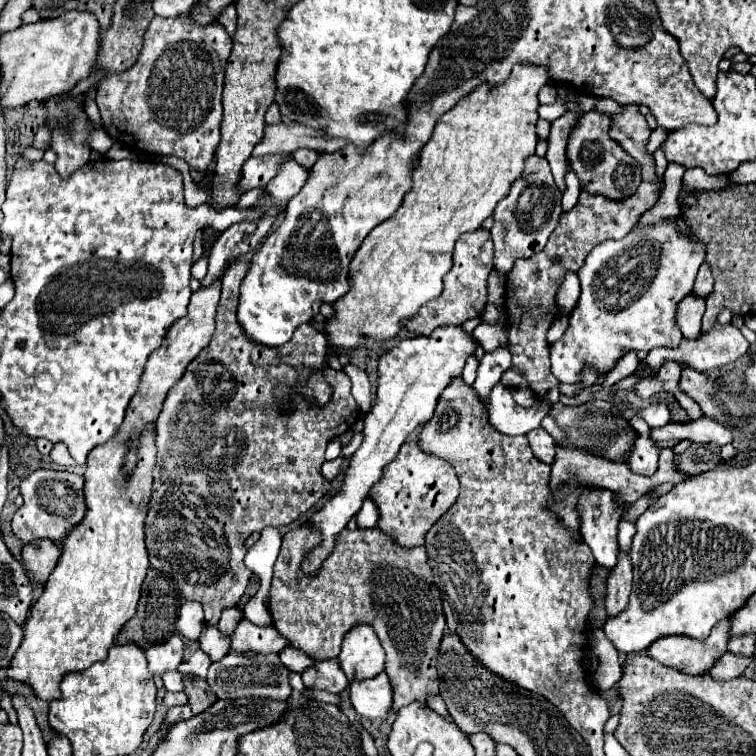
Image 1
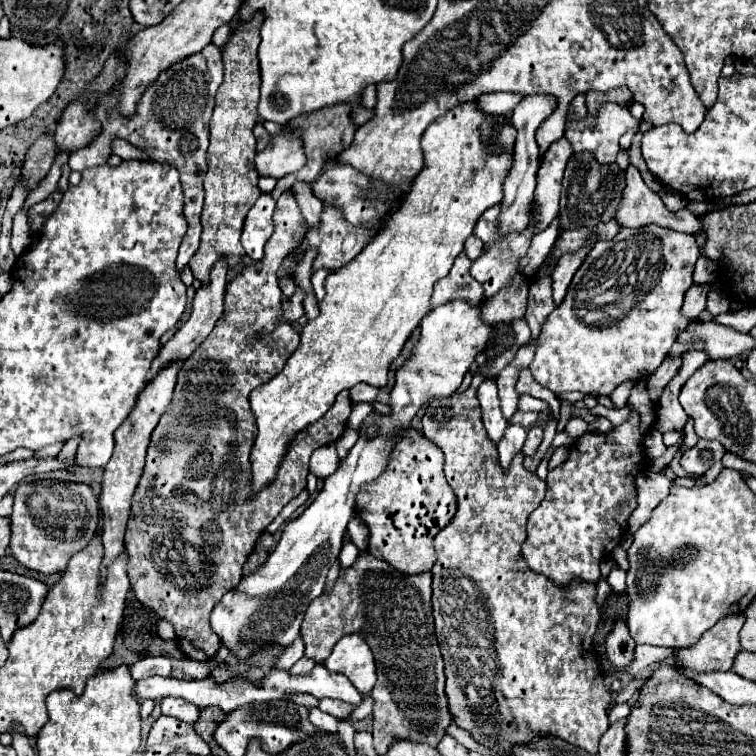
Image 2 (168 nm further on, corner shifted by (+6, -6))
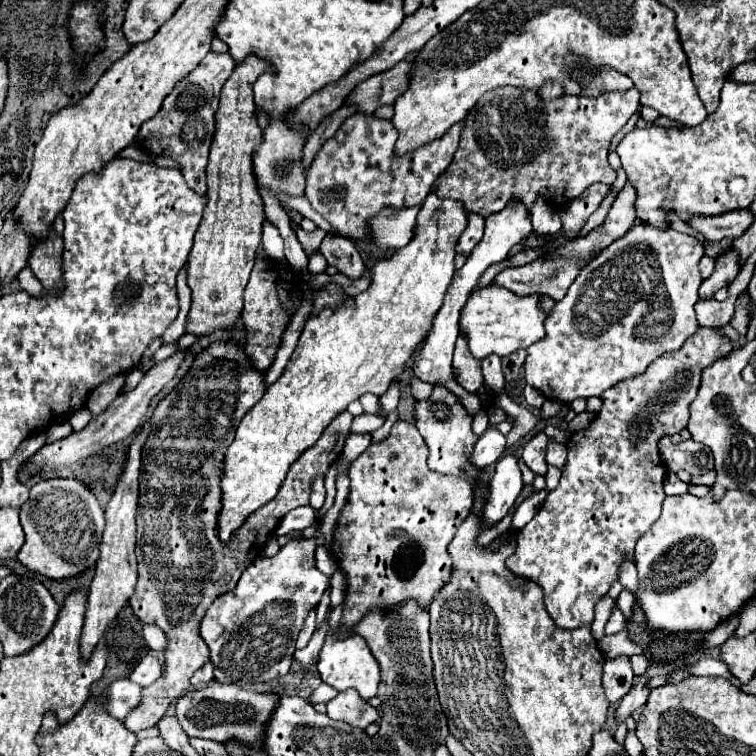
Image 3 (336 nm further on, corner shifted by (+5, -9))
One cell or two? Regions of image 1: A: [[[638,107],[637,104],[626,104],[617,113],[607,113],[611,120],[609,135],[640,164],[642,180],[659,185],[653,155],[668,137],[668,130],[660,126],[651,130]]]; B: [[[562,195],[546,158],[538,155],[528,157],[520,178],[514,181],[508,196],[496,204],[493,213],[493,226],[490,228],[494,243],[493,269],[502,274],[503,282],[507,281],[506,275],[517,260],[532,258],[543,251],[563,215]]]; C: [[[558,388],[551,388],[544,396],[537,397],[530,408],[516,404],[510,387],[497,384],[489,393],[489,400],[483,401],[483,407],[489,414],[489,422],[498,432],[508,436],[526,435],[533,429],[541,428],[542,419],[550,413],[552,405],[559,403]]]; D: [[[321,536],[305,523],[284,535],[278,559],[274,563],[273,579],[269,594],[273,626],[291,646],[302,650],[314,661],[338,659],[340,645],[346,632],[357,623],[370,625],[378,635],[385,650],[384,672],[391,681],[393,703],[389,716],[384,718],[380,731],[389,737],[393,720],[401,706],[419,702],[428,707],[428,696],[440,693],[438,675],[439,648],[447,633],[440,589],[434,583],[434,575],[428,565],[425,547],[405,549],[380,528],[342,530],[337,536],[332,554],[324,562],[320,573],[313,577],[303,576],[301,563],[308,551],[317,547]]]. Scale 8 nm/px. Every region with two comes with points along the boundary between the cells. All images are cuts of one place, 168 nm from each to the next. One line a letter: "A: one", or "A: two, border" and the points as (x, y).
A: two, border (651, 130), (645, 143), (645, 150), (652, 156)
B: one
C: one
D: one

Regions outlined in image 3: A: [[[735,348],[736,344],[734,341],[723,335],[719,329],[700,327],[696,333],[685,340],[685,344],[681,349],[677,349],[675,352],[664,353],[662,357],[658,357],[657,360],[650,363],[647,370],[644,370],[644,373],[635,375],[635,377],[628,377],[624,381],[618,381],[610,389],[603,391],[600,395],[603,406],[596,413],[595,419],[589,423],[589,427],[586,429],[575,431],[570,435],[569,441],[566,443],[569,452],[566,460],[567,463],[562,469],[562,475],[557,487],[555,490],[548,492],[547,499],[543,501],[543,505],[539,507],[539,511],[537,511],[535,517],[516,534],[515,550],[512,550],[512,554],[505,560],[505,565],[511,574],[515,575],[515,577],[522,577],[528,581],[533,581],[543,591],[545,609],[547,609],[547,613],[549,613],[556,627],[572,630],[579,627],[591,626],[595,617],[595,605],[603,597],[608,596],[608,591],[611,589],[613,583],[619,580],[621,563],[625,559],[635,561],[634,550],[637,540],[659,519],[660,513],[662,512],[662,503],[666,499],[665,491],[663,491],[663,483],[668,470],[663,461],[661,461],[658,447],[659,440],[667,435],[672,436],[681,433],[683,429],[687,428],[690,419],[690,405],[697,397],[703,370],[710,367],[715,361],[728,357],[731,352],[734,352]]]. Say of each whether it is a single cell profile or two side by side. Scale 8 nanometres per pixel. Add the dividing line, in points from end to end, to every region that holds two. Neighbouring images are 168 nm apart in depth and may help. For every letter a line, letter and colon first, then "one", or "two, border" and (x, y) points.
A: one

